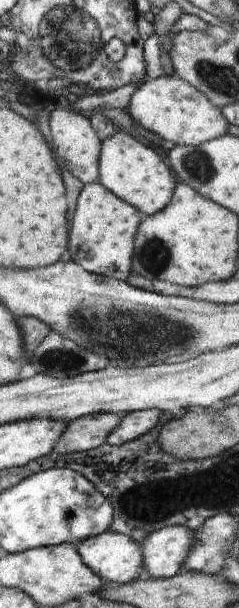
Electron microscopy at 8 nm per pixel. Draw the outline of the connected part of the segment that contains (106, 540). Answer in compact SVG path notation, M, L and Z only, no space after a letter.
M105 531L73 546L81 560L108 584L127 584L143 578L146 572L141 546L129 536Z

